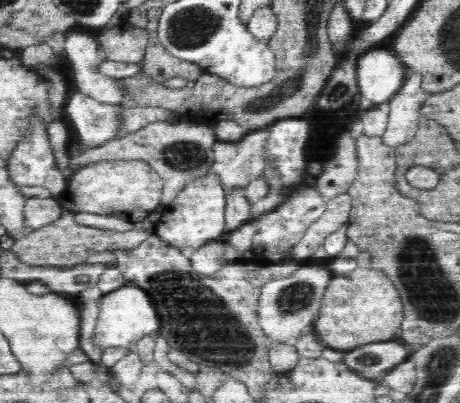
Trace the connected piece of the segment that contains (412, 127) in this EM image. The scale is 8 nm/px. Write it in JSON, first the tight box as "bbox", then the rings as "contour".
{"bbox":[381,71,430,146],"contour":[[[408,71],[402,88],[388,100],[387,129],[381,136],[382,142],[388,146],[401,145],[416,134],[421,106],[430,95],[422,90],[421,82],[420,73]]]}

